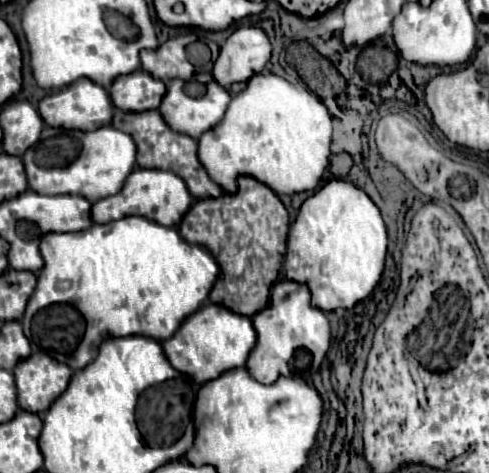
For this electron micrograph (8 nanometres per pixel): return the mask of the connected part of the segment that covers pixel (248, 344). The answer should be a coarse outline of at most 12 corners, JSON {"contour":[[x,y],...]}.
{"contour":[[205,304],[163,342],[197,384],[245,366],[249,318]]}

